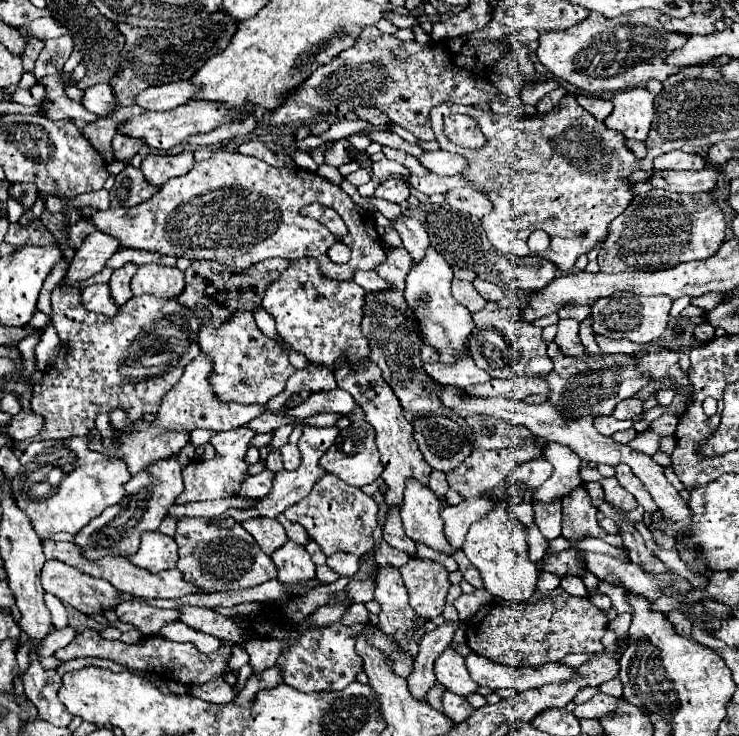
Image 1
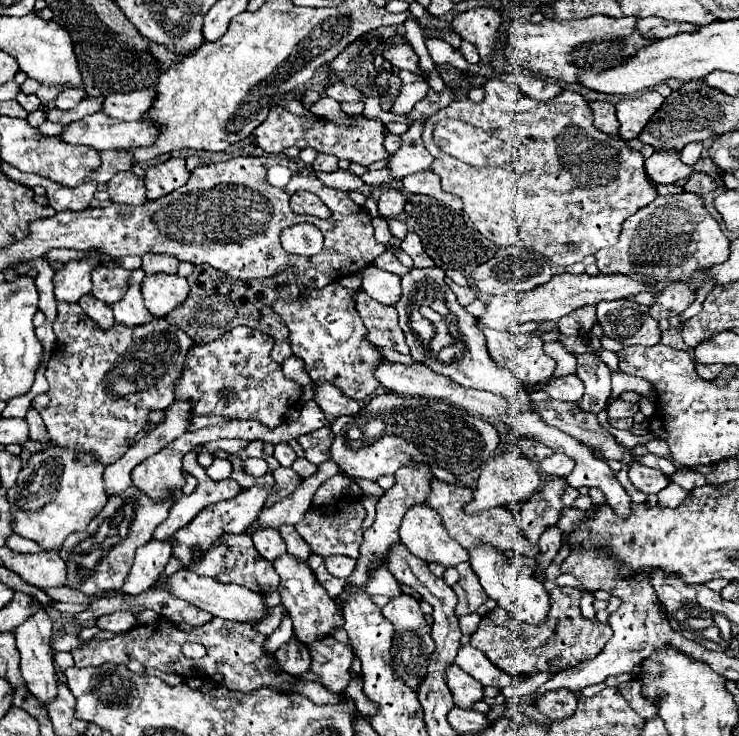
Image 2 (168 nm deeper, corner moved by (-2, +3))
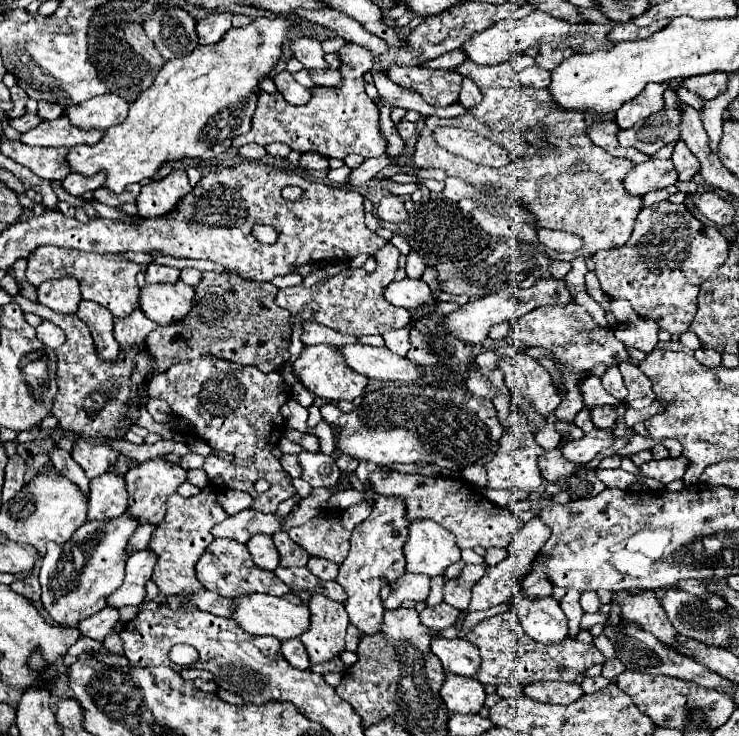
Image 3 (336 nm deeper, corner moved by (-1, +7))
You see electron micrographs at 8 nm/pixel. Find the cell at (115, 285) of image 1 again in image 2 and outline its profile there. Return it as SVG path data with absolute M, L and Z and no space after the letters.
M133 269L131 271L131 285L127 287L127 293L123 295L121 301L117 301L113 305L113 313L115 313L115 321L135 327L141 323L147 323L151 319L151 313L147 313L145 305L143 305L143 297L141 297L141 281L145 277L143 269Z

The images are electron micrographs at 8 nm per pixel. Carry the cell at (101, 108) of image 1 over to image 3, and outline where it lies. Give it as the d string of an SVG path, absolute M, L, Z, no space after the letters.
M38 103L38 117L42 121L52 121L52 119L58 119L62 115L62 107L56 105L56 103Z

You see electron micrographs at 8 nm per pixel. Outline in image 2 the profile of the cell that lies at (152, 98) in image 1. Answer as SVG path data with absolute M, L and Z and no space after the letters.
M155 87L153 89L135 89L131 93L111 93L105 97L103 111L121 121L141 119L143 113L155 103Z

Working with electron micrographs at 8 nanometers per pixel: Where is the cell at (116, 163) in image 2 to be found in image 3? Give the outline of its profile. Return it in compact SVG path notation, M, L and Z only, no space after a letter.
M70 173L70 175L62 181L62 189L64 189L66 193L74 195L74 197L80 197L80 195L84 195L86 191L94 191L94 189L102 187L102 181L104 181L102 177L104 177L104 173L102 173L102 175L94 175L94 177L82 177L82 175L78 175L78 173Z

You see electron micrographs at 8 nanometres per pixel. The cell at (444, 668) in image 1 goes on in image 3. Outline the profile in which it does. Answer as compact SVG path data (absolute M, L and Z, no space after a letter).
M446 673L446 681L440 689L440 695L450 709L450 713L474 715L484 707L484 685L472 677L460 677Z

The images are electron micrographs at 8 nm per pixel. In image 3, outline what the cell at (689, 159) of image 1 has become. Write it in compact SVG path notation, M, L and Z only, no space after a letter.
M652 159L640 165L634 165L630 169L630 173L624 177L624 189L630 195L646 195L648 191L654 189L664 189L672 183L678 181L678 173L674 169L674 163L668 161L660 161L660 159Z

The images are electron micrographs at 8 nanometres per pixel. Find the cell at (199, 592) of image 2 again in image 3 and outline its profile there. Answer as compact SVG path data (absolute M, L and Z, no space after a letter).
M254 593L250 597L236 597L234 599L234 619L246 633L252 635L270 635L280 641L288 641L300 637L310 627L310 611L306 605L294 605L282 597Z

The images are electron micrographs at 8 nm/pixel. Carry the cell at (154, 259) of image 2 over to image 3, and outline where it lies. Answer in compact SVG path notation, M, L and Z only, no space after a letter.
M148 265L146 271L146 283L174 283L180 279L180 269L164 267L164 265Z

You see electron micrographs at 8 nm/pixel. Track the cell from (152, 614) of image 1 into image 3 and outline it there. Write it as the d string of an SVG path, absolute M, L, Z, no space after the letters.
M106 607L106 609L98 611L96 615L88 617L86 621L82 621L82 623L78 625L78 629L80 629L80 633L82 633L84 637L90 637L90 639L96 639L96 641L102 643L104 637L116 627L118 621L120 621L118 611L112 609L112 607Z

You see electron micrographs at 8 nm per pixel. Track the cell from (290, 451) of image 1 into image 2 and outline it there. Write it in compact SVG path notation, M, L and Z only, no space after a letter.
M297 457L295 461L293 461L293 465L291 465L291 469L299 475L299 477L303 477L303 479L307 479L307 477L311 477L315 471L317 471L317 465L313 465L313 463L309 463L305 457Z

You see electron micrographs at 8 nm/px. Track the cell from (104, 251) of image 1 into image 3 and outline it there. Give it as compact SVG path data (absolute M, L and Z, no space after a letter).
M62 277L54 281L42 283L38 289L38 301L46 307L50 307L56 313L70 315L76 313L78 303L80 303L80 287L74 277Z

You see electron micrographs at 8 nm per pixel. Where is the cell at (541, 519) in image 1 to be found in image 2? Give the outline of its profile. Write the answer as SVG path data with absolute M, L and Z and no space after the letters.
M553 525L551 529L543 531L543 537L539 537L539 549L541 549L541 553L535 559L541 565L541 569L551 563L551 559L559 551L559 547L561 547L561 531L559 531L559 527Z

